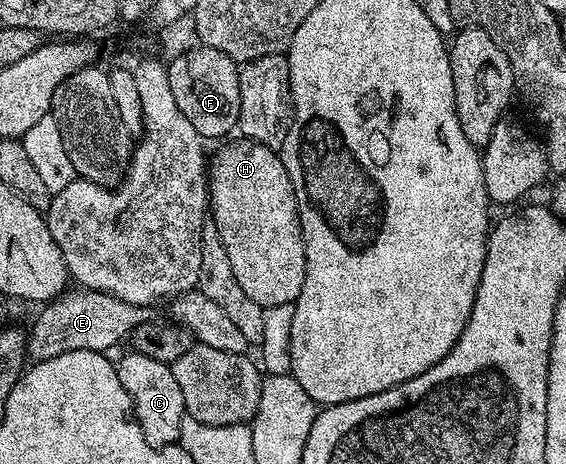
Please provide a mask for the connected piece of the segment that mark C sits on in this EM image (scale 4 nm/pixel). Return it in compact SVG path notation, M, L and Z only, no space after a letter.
M127 350L122 357L117 357L116 367L120 386L128 390L132 398L134 416L138 419L140 430L144 430L144 438L153 448L169 448L178 444L180 426L186 417L184 394L176 382L176 374L171 365L156 362L156 358L148 358L148 354L140 354Z

